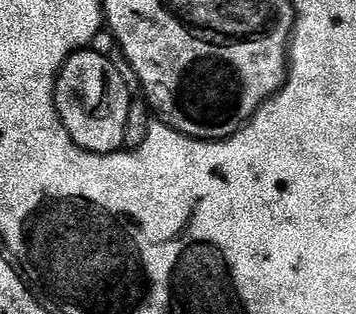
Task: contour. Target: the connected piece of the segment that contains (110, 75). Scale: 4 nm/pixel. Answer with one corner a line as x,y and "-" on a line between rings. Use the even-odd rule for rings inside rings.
94,49
77,50
62,65
54,89
54,103
68,136
72,136
79,150
113,154
123,149
124,128
128,128
132,95
121,72
114,67
113,60

